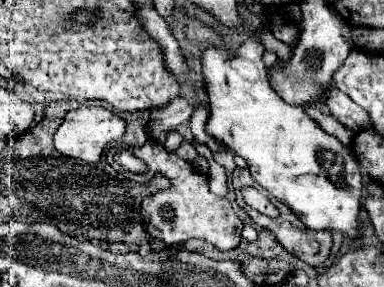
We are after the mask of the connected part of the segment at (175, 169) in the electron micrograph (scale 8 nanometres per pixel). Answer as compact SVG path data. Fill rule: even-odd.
M155 142L155 154L147 160L149 170L163 174L171 180L171 190L157 192L143 202L145 228L151 238L163 240L167 246L183 244L191 238L203 238L219 250L233 250L241 242L243 222L233 212L231 202L225 196L217 196L209 190L209 178L197 172L189 162L181 160L177 154L167 152L159 142Z

